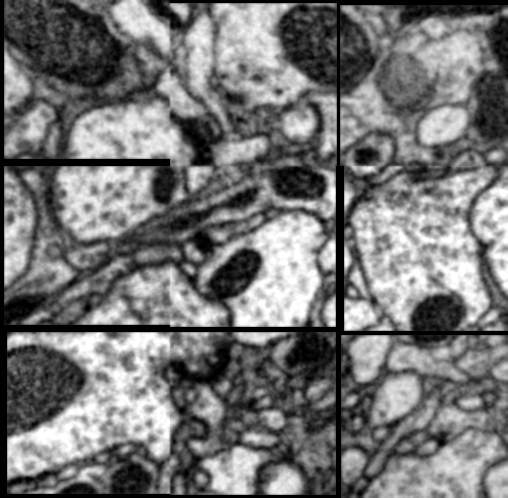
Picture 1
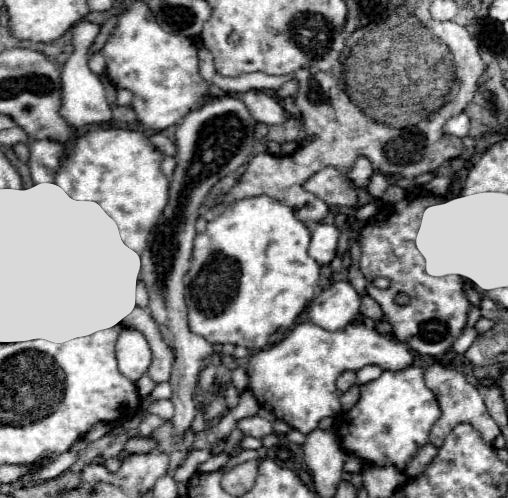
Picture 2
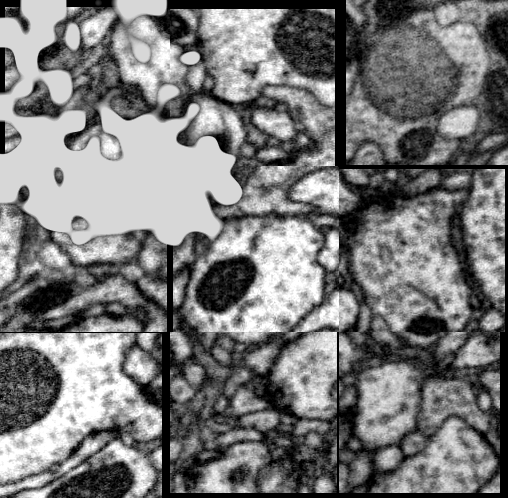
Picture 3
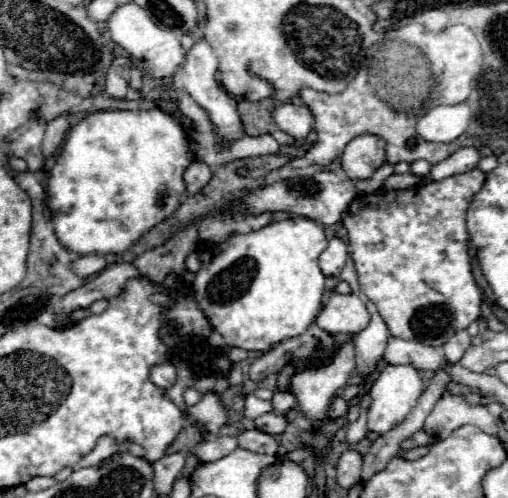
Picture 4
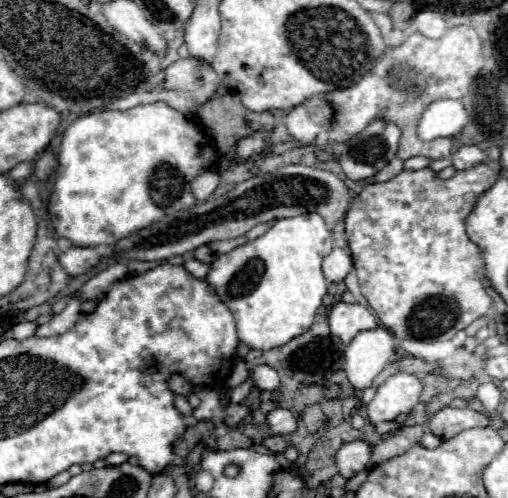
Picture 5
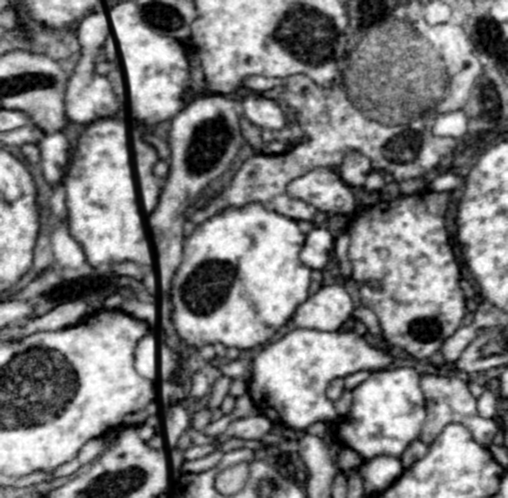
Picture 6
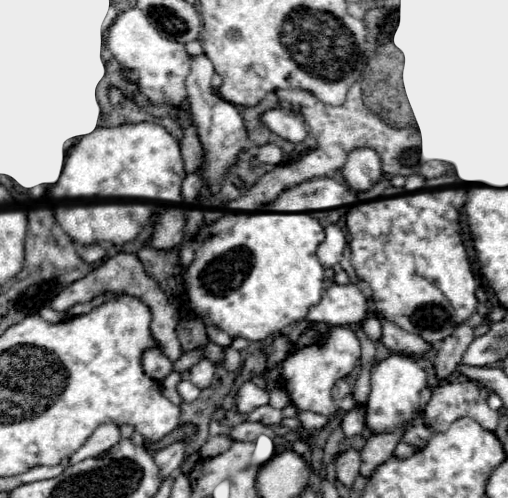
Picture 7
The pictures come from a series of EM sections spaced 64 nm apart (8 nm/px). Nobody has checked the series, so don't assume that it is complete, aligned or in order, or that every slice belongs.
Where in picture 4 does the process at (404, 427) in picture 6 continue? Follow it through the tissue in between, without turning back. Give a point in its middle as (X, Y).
(395, 393)

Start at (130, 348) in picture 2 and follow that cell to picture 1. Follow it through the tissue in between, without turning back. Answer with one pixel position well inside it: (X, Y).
(170, 376)

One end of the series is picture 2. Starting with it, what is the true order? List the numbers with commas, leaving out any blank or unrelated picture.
2, 6, 3, 7, 4, 1, 5

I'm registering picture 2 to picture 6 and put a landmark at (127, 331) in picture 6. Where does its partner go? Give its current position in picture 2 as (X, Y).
(116, 332)

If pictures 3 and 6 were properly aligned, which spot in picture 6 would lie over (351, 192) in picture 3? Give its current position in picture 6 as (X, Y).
(347, 190)

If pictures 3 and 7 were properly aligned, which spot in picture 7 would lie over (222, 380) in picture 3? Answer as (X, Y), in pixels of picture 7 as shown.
(224, 377)

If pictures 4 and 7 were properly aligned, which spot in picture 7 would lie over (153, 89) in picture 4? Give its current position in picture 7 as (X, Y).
(153, 99)

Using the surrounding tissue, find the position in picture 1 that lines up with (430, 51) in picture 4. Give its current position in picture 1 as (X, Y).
(431, 55)

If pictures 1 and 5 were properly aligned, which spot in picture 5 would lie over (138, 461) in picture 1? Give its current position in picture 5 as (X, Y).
(131, 466)

